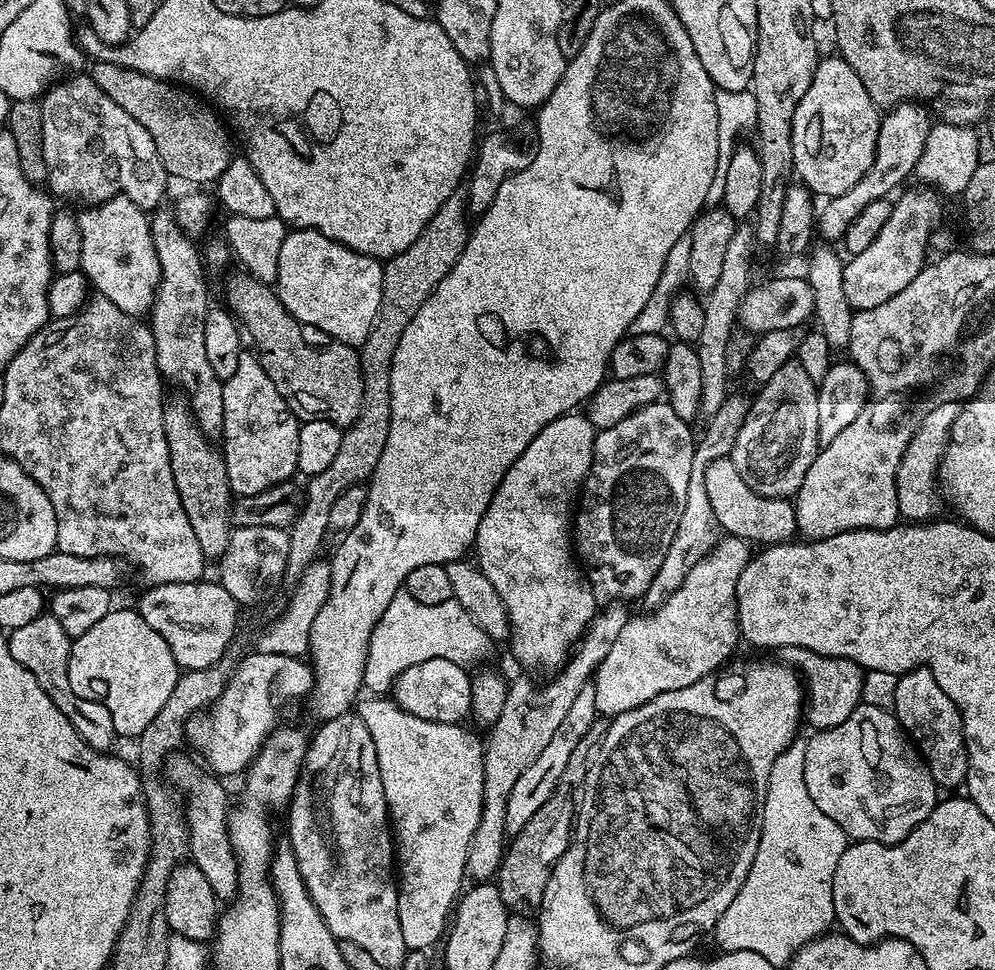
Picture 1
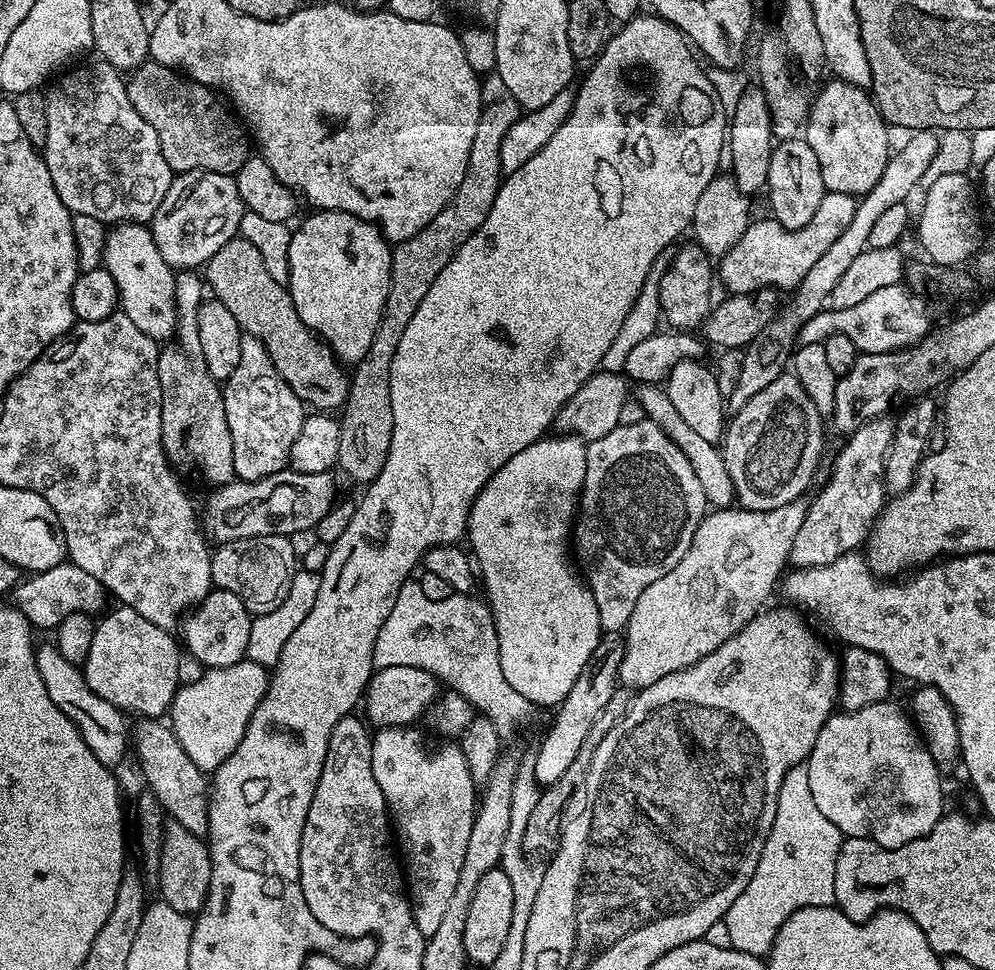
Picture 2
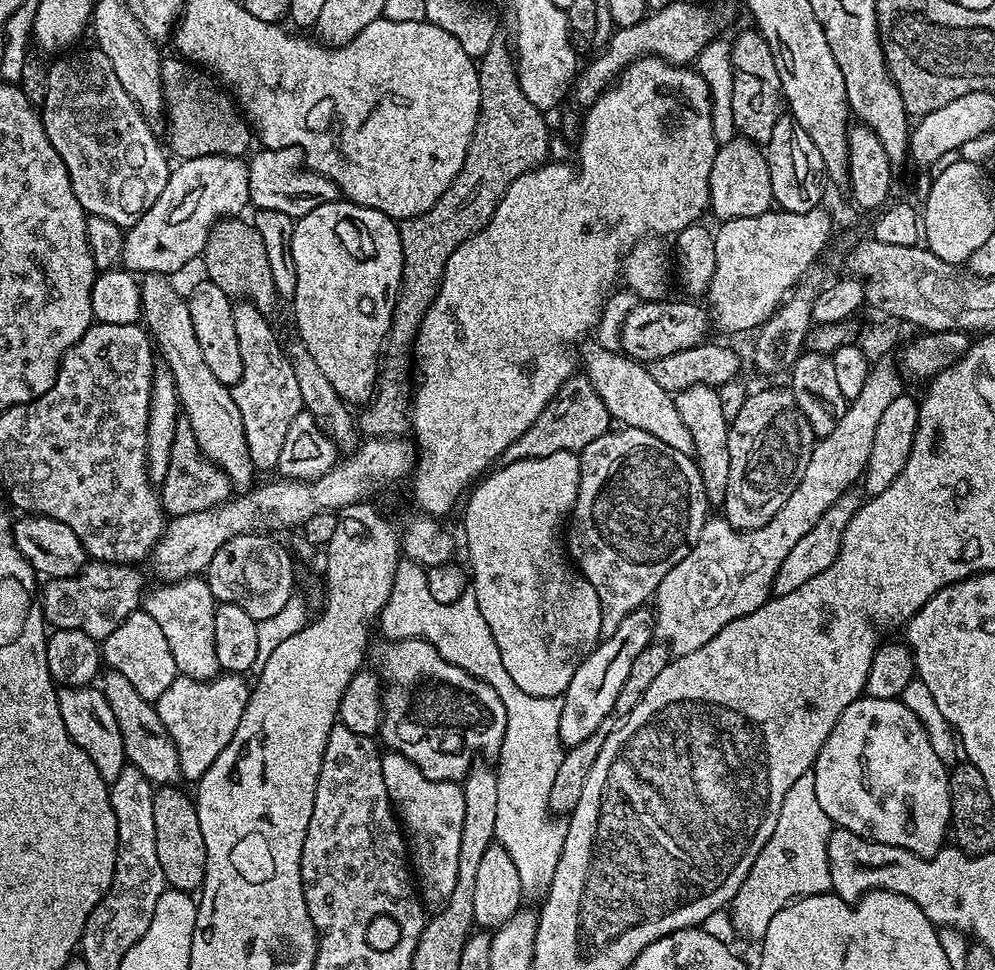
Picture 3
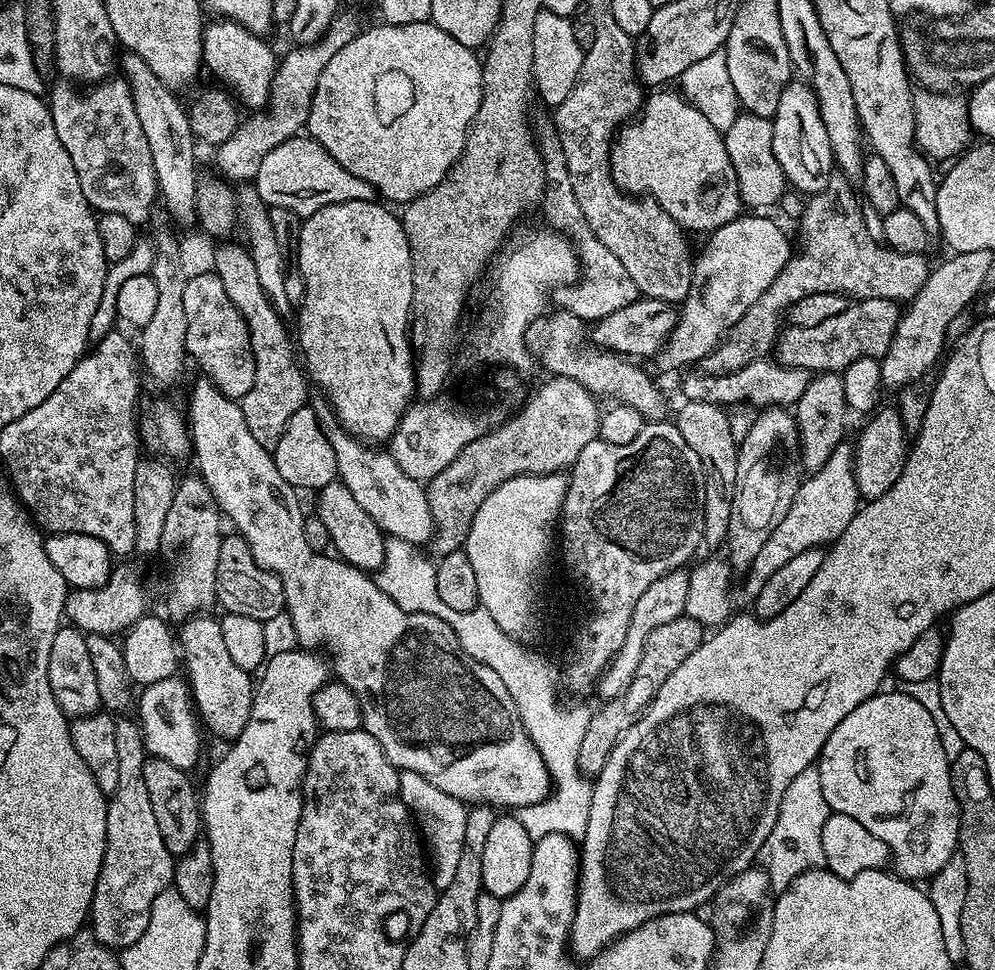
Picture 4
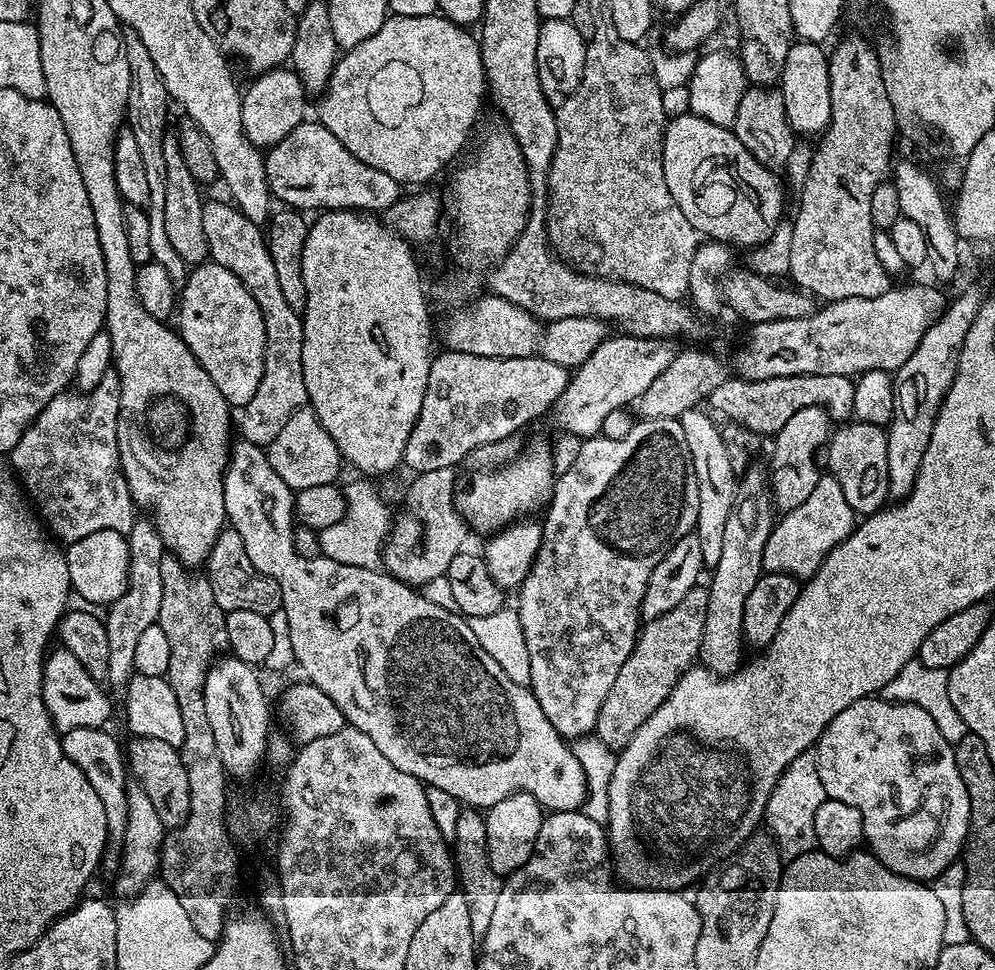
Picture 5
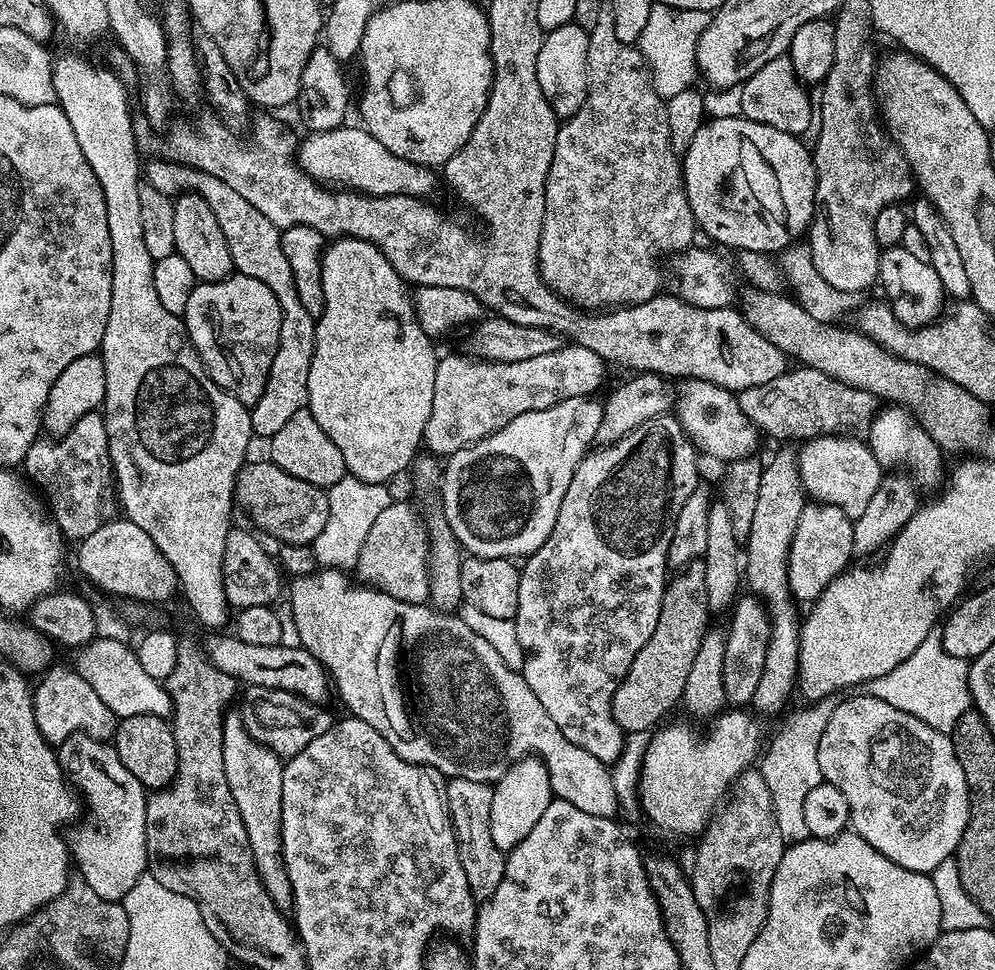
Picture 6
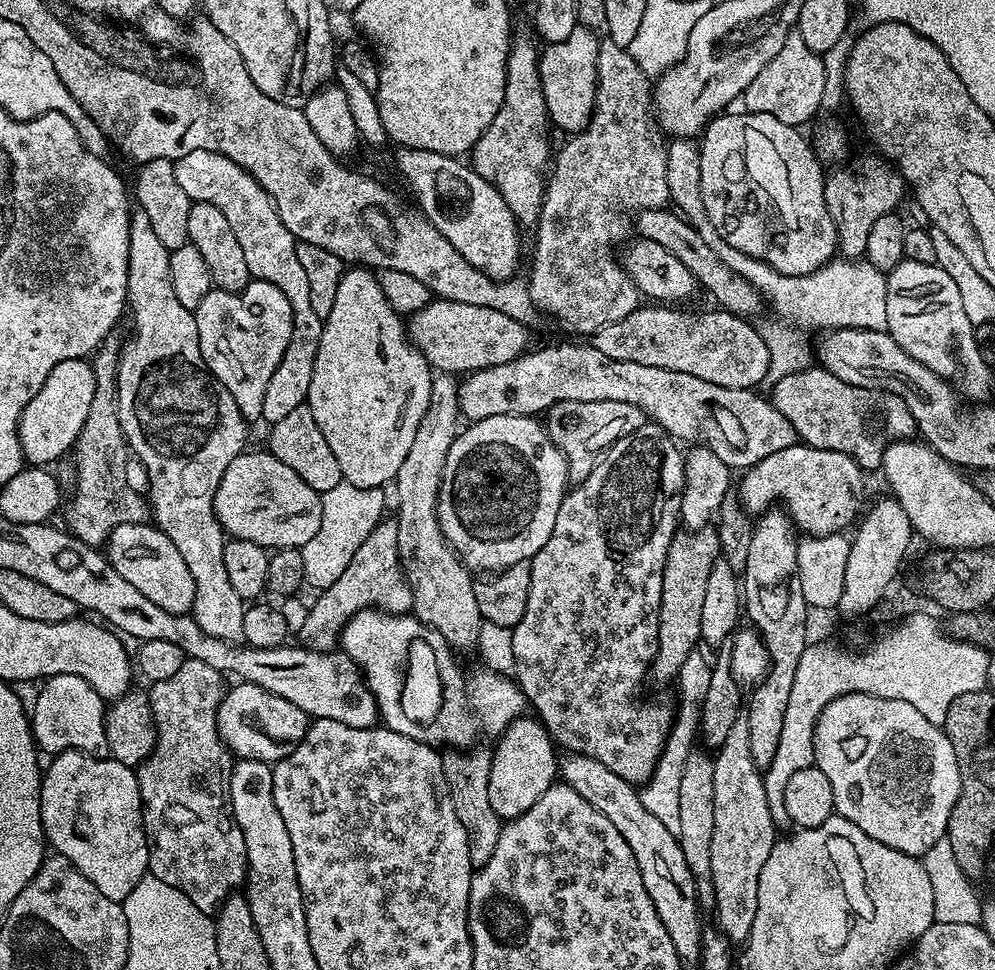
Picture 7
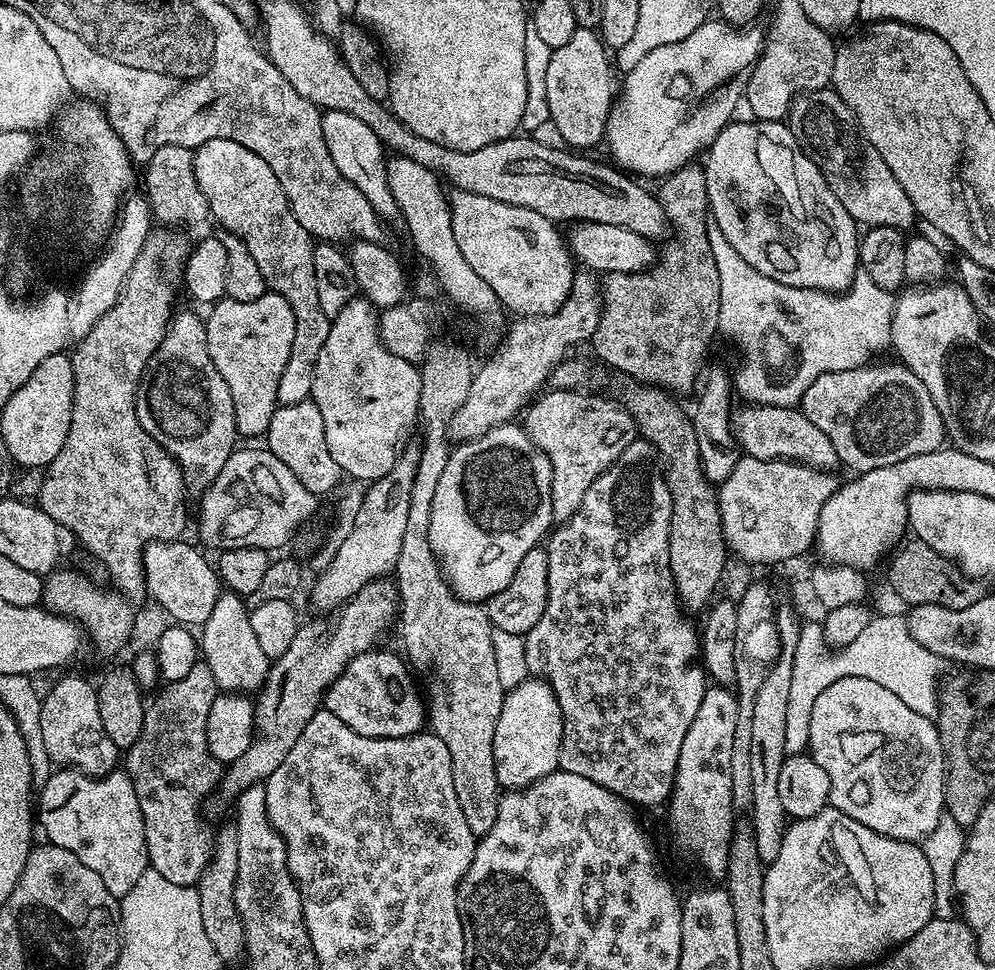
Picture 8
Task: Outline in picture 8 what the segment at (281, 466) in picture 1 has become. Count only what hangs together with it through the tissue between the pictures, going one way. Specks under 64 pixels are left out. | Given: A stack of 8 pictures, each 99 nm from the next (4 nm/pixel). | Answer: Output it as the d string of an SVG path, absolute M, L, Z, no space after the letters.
M211 137L201 148L195 149L192 157L194 174L198 178L198 186L208 199L208 211L211 219L221 224L225 233L235 233L238 239L246 244L251 257L258 262L267 287L271 291L282 294L286 302L290 302L290 310L294 310L294 346L290 346L290 359L286 362L286 370L282 370L282 379L278 382L278 401L280 404L293 404L309 399L314 386L314 366L318 362L318 353L326 343L326 334L330 334L332 325L330 317L322 314L322 305L318 303L318 286L314 286L314 247L313 237L294 218L290 202L278 182L274 178L274 170L254 154L254 150L246 150L238 142L230 142L226 138Z

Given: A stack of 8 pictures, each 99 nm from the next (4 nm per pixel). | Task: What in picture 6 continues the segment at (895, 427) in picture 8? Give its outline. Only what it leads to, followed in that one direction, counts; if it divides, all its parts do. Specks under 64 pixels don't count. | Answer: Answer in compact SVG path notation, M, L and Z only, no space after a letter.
M803 366L794 368L785 370L781 376L774 378L774 382L738 393L740 408L746 418L765 437L777 436L784 440L789 436L792 440L803 442L814 436L860 434L872 423L878 411L877 397L871 396L866 390L838 382L832 377L831 371Z

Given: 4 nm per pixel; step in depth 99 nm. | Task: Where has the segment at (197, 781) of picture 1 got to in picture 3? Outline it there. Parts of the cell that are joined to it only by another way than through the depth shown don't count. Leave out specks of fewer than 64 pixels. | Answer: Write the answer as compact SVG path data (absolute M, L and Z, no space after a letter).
M111 670L105 671L99 677L98 687L106 702L110 702L110 710L118 722L118 730L122 730L125 761L142 770L144 777L154 786L175 785L181 779L178 750L166 726L162 726L162 718L158 718L155 703L142 698L142 694L134 690L134 686L125 676Z

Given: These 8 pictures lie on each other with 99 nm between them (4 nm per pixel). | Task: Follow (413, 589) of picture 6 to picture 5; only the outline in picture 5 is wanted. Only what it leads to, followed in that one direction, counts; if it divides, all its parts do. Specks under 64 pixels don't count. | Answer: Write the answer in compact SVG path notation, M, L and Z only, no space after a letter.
M456 468L426 470L411 478L412 485L404 502L408 507L405 516L395 517L382 549L382 564L388 575L404 584L423 586L447 573L450 562L465 547L464 539L470 529L456 508Z

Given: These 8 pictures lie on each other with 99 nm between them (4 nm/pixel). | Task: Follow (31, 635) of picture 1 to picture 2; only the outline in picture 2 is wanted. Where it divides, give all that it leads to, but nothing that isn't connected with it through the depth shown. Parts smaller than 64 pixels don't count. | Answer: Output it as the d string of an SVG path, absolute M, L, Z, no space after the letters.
M55 643L39 645L36 648L36 665L38 674L42 674L42 682L46 682L46 694L50 694L50 702L74 722L74 726L82 734L82 742L90 746L90 754L98 758L108 768L115 769L116 764L124 760L124 751L130 748L130 724L127 724L125 713L116 708L106 698L98 698L94 690L88 688L84 673L77 665L72 664L56 649Z

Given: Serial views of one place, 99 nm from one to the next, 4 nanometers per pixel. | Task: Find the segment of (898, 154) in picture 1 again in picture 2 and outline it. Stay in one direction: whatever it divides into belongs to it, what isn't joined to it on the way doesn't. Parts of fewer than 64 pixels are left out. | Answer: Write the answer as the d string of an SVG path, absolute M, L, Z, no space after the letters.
M825 191L814 218L798 230L786 230L775 218L753 219L738 242L718 260L718 280L724 283L729 293L751 294L761 288L794 290L806 278L810 266L826 254L826 249L840 237L842 230L854 219L858 200L850 194Z

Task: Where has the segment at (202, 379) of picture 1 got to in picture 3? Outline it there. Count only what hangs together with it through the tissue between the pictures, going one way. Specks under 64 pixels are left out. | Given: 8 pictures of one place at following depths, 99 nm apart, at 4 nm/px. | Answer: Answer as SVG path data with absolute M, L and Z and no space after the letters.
M180 419L174 430L174 444L170 446L170 466L164 483L159 485L160 501L169 517L198 514L227 502L234 492L232 479L198 446L198 438L188 424Z

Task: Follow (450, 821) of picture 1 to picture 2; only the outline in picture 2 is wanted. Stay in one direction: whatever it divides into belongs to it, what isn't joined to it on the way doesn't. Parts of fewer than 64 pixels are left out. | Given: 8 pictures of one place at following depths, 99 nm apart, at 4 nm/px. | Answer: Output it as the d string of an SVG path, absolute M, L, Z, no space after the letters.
M412 726L379 729L372 736L372 765L378 790L382 790L388 804L388 815L394 825L395 839L402 849L402 860L406 865L406 888L410 893L414 922L427 938L438 930L446 906L454 894L454 886L458 886L458 870L462 870L466 841L470 838L470 826L474 826L476 817L478 785L470 774L470 766L466 766L466 758L460 747L452 743L437 752L428 752L423 738L416 730Z

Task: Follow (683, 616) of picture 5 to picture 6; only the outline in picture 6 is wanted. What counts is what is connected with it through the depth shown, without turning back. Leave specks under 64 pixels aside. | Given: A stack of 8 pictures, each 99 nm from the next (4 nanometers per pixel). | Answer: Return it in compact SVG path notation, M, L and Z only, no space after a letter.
M698 559L687 568L677 571L667 581L658 614L658 626L654 634L650 634L650 642L646 642L646 646L638 650L634 662L630 662L630 670L626 670L626 678L622 678L618 690L614 690L614 722L618 722L625 734L655 729L665 719L663 716L675 704L679 705L683 701L690 666L694 666L698 646L702 646L702 638L710 627L708 619L706 566L703 559Z

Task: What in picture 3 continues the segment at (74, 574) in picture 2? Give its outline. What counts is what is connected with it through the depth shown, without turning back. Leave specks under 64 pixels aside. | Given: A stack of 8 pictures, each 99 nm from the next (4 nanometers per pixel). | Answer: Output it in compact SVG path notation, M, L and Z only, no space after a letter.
M99 562L85 563L84 567L76 573L75 576L58 578L57 580L49 579L48 584L43 585L40 606L44 610L44 619L53 629L61 628L62 630L82 630L82 634L90 634L97 642L103 642L130 613L137 611L141 607L146 583L144 576L140 573L139 567L130 564L101 564Z

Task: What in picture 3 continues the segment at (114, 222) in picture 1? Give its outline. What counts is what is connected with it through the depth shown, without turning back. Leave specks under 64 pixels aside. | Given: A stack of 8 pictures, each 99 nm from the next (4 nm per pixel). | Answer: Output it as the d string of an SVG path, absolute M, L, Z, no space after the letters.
M164 274L145 275L140 280L140 297L143 323L162 362L174 374L176 393L187 422L194 430L194 436L198 438L198 446L202 446L205 454L232 479L233 485L251 485L252 475L257 475L258 469L246 444L242 414L238 414L238 406L234 406L231 387L218 382L206 363L206 357L202 355L202 349L198 347L194 322L190 322L187 299L175 293L169 277Z

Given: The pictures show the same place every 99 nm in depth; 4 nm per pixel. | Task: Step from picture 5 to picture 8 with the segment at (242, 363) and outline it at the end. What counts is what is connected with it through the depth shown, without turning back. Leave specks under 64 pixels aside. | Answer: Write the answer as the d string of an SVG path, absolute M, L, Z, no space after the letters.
M267 290L260 298L253 301L217 300L211 305L209 316L204 320L206 346L218 374L230 386L230 398L234 398L234 422L241 437L263 437L270 426L270 418L278 407L278 382L282 379L282 370L290 359L290 346L294 346L294 310L282 294Z

